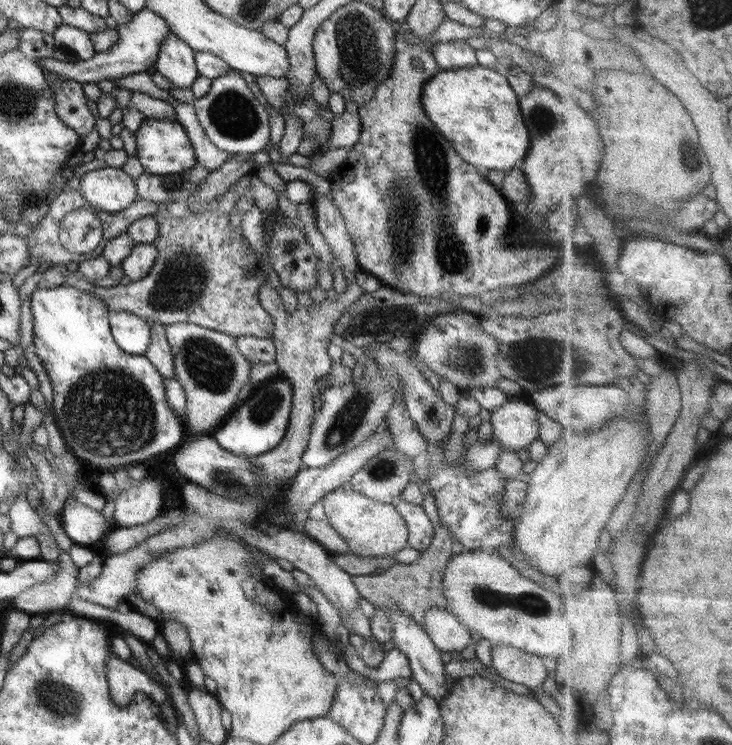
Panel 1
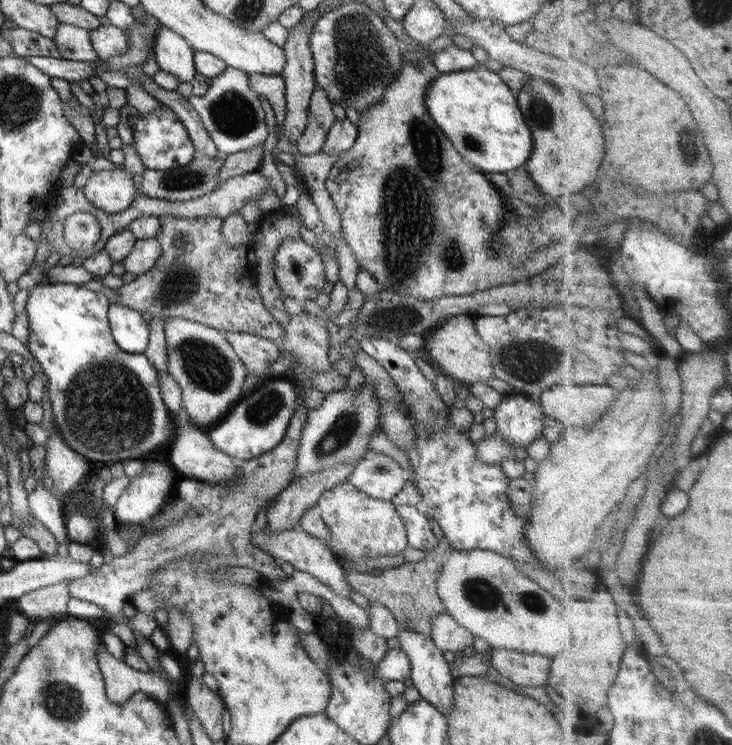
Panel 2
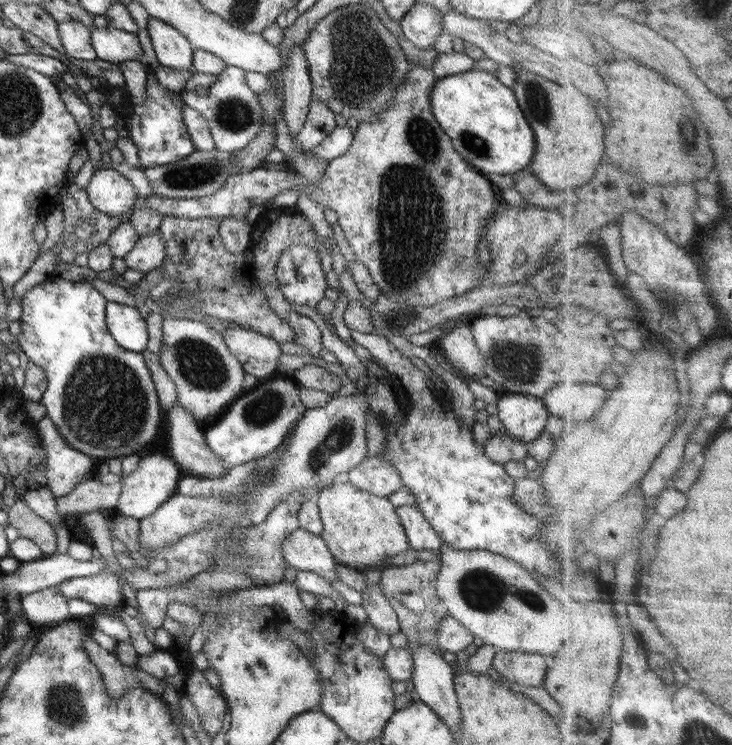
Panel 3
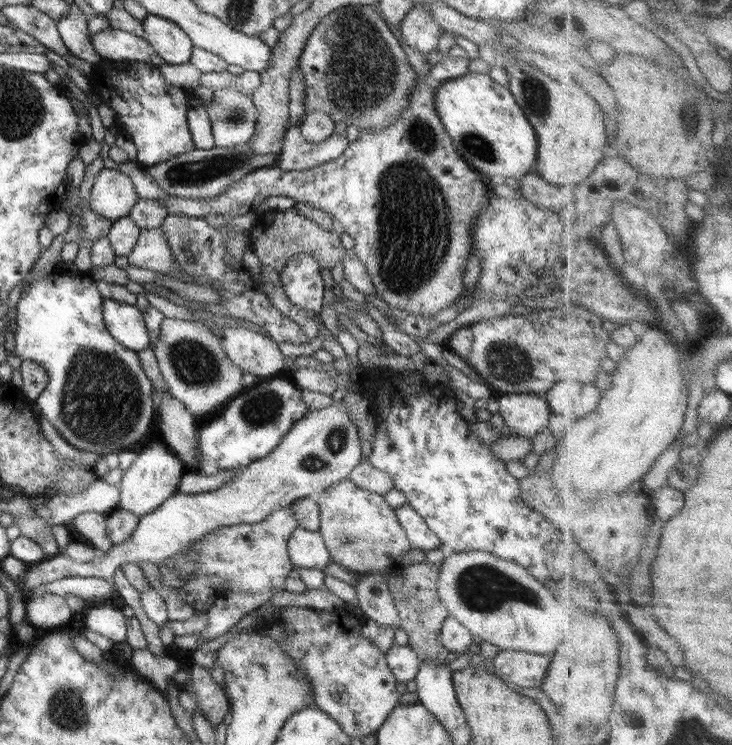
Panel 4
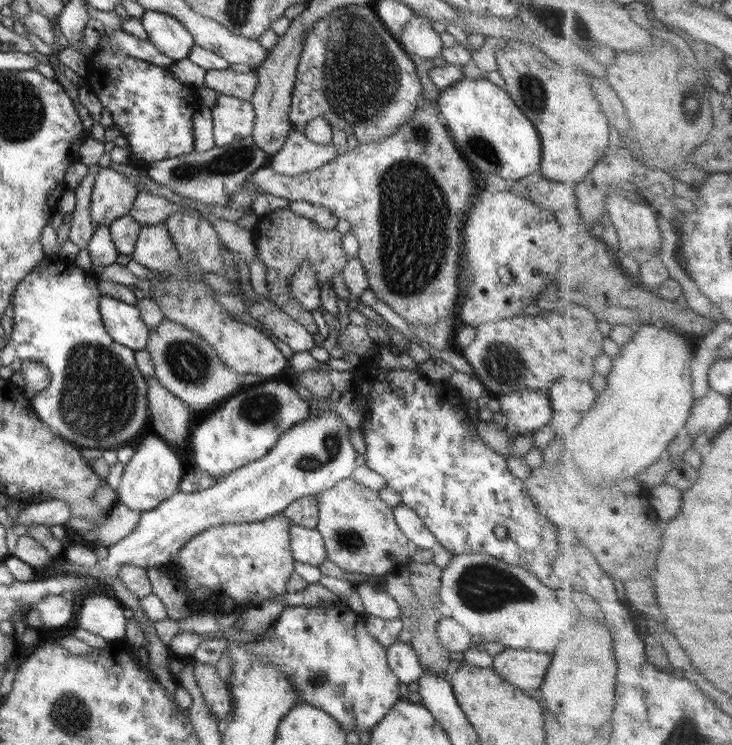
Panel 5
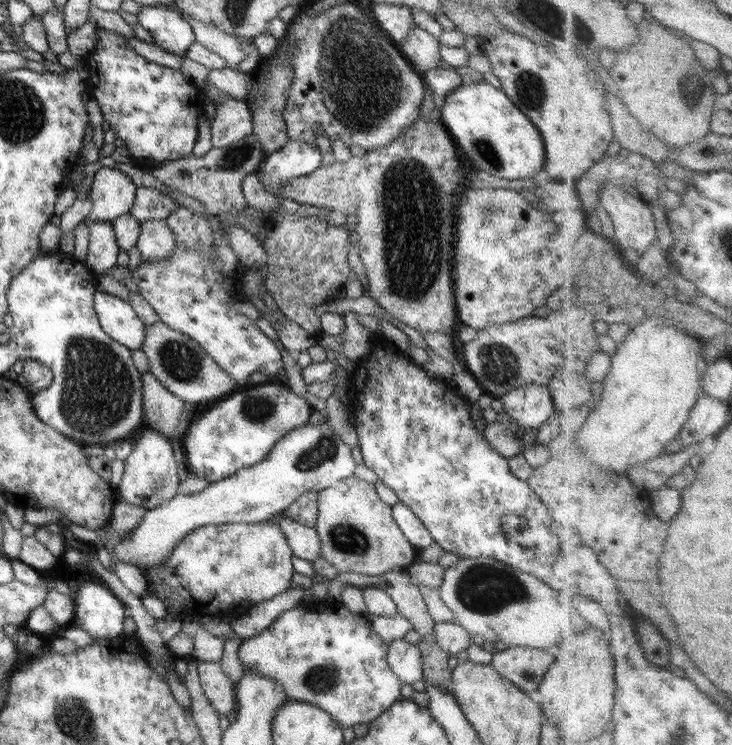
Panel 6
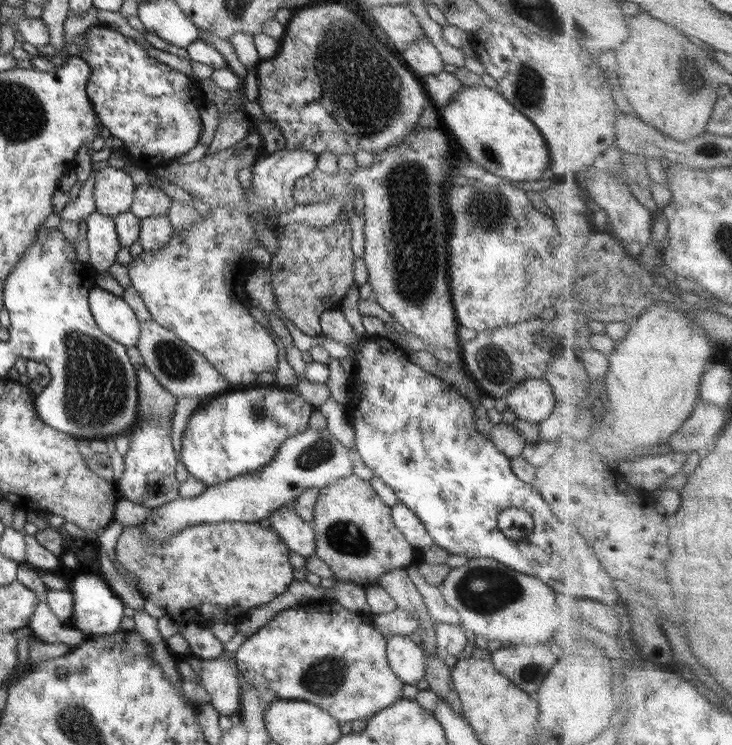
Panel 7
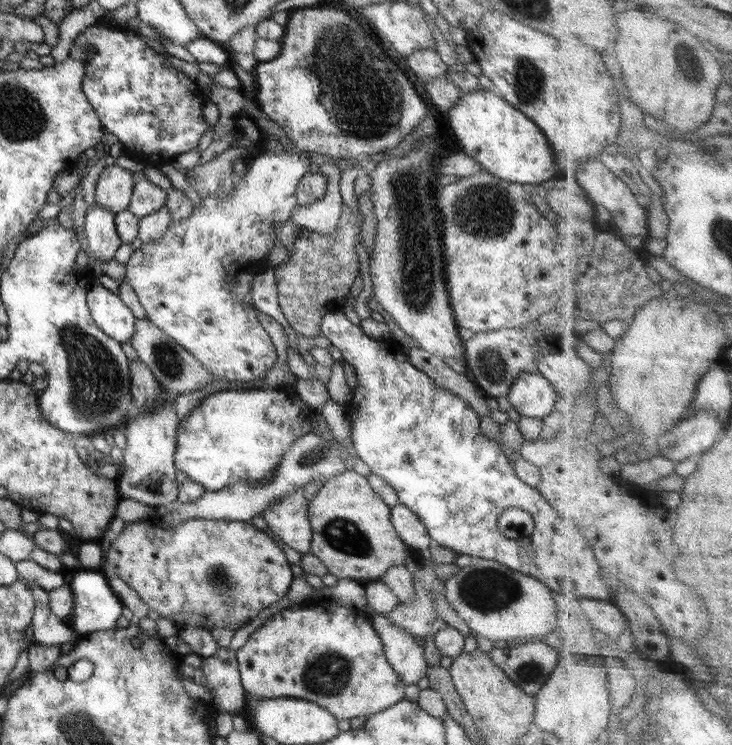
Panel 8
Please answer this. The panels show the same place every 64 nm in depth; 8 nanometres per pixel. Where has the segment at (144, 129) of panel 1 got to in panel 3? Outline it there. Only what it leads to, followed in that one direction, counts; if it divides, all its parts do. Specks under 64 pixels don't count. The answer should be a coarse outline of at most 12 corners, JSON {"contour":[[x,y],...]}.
{"contour":[[154,72],[146,102],[132,104],[124,86],[115,105],[138,149],[142,169],[167,166],[196,149]]}

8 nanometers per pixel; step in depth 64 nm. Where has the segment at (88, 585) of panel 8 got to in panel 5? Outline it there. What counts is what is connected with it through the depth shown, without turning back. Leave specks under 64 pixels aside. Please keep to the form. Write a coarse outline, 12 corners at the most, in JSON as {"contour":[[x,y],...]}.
{"contour":[[110,592],[84,594],[76,624],[115,644],[125,608]]}

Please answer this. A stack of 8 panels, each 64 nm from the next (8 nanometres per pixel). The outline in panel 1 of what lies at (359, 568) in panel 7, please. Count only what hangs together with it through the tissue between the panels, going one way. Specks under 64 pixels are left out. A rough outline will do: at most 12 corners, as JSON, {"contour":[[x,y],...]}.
{"contour":[[350,484],[324,494],[325,520],[360,556],[408,545],[394,504]]}

